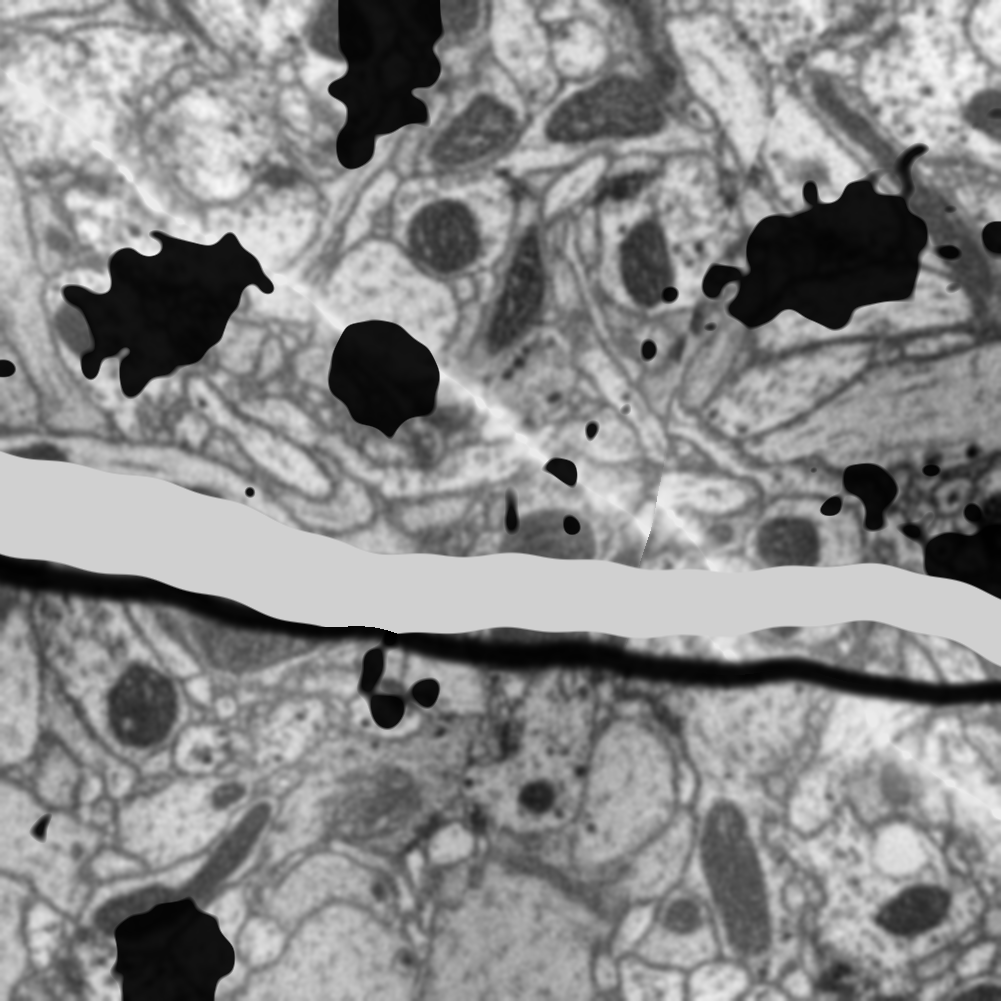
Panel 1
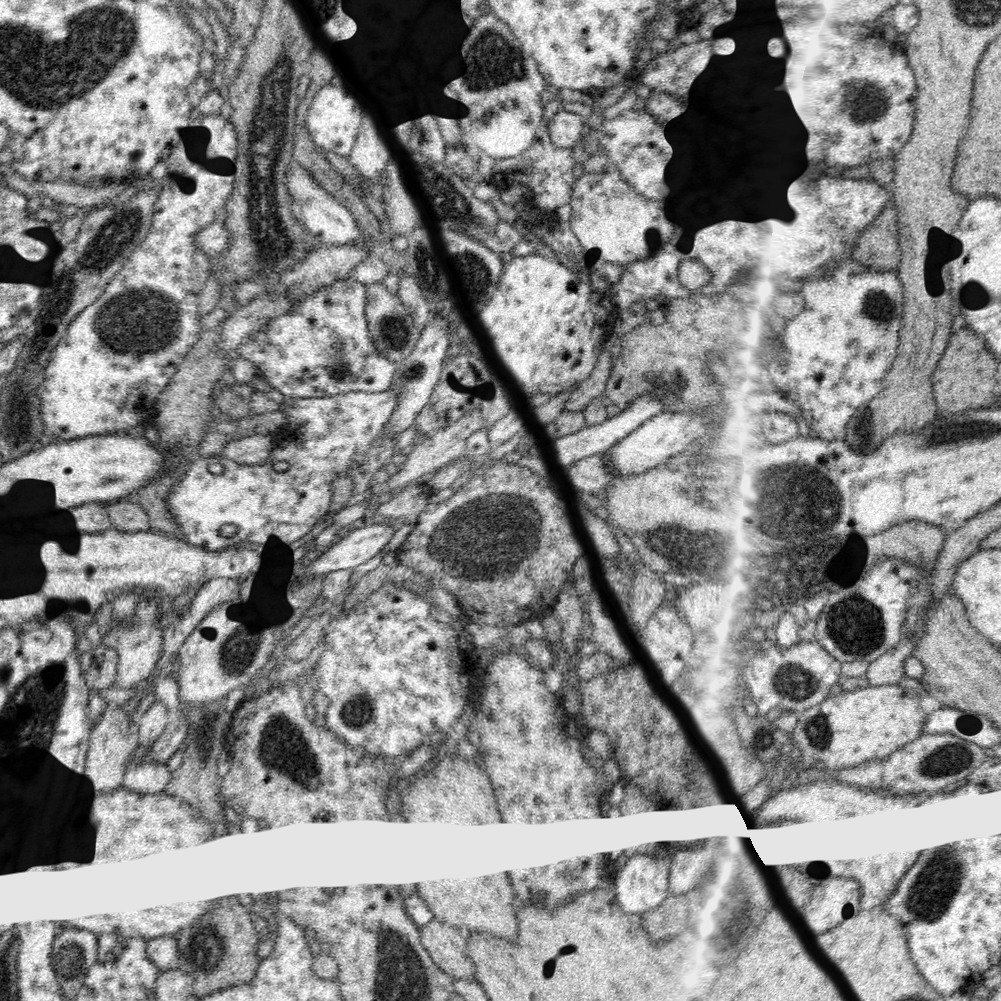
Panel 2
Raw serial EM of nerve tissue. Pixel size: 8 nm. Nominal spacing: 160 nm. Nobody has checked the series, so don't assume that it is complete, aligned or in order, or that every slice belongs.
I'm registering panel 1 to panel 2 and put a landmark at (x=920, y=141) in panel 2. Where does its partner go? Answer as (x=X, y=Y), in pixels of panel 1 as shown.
(x=5, y=169)

